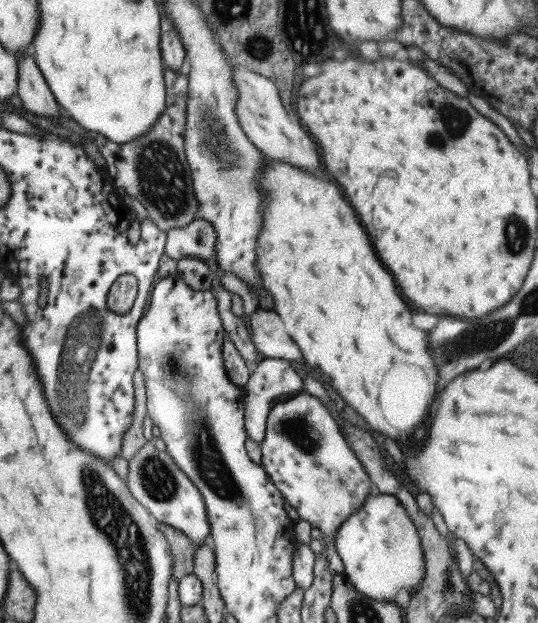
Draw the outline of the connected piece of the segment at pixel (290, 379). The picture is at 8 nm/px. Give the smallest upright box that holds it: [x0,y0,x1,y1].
[244,358,303,445]

